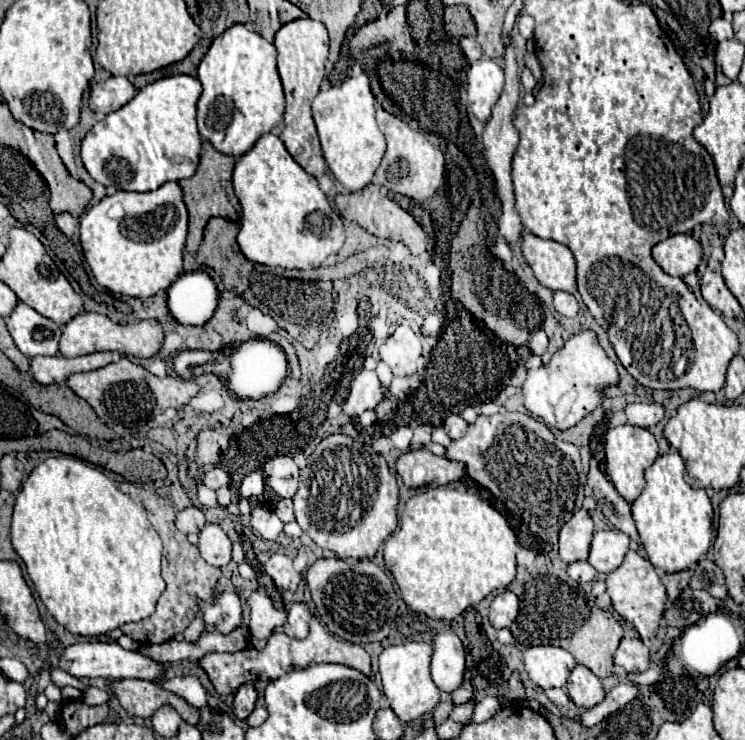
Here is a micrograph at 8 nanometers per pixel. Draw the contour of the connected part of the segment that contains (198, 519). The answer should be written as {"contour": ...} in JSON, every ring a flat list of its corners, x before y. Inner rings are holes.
{"contour":[[187,507,177,513,177,529,185,534,199,533,206,525,205,515,197,507]]}

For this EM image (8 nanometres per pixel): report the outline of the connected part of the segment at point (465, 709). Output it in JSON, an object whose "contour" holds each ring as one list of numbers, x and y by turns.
{"contour":[[473,703,455,705,449,717,451,717,453,721,459,721,459,723,467,723,467,721,469,721,469,717,471,717,471,711,473,711]]}

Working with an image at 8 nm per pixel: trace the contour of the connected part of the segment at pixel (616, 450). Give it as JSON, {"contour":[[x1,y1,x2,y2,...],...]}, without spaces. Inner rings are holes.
{"contour":[[621,425,621,427,611,427,607,431,607,441,605,441,607,473,615,489,619,491,619,495,625,497,629,503,633,503,641,495,645,487,643,473,649,465,653,465,657,457,659,457,659,447,657,447,655,437,649,433,649,429,635,427,635,425]]}

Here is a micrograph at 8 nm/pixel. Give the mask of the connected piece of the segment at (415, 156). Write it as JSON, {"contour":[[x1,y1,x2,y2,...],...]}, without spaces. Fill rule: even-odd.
{"contour":[[377,107,377,123,387,139,387,153,375,171,377,181,393,193,401,193,415,201,425,201,435,195,439,187,445,185,445,157,432,139,432,134,421,129,414,129,408,122,395,117,381,107]]}

